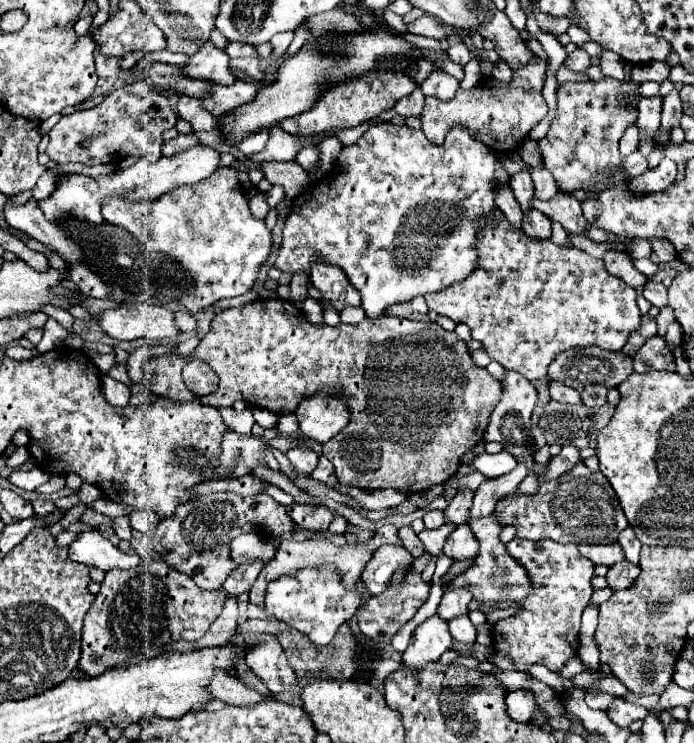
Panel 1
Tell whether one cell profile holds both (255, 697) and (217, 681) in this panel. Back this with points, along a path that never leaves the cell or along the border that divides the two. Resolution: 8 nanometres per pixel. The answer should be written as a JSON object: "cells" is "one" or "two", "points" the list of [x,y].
{"cells":"one","points":[[224,692]]}

